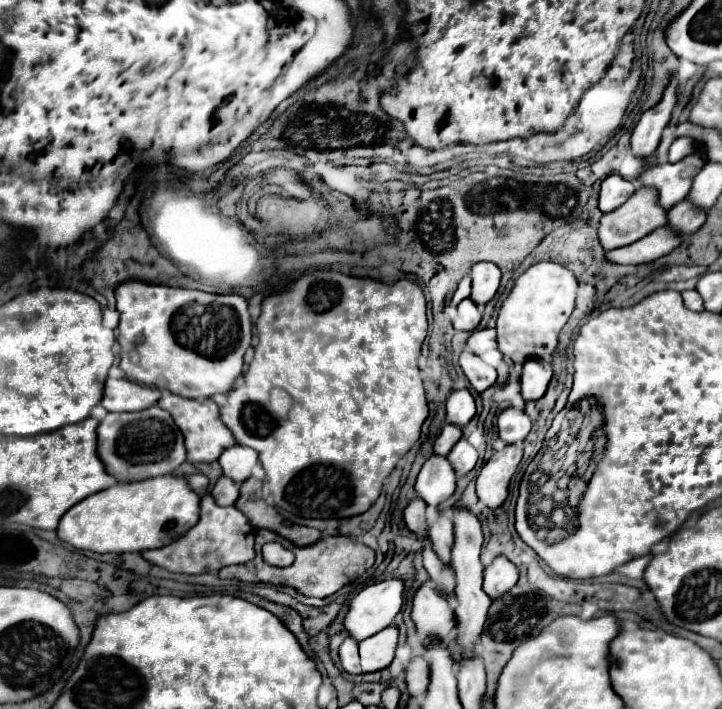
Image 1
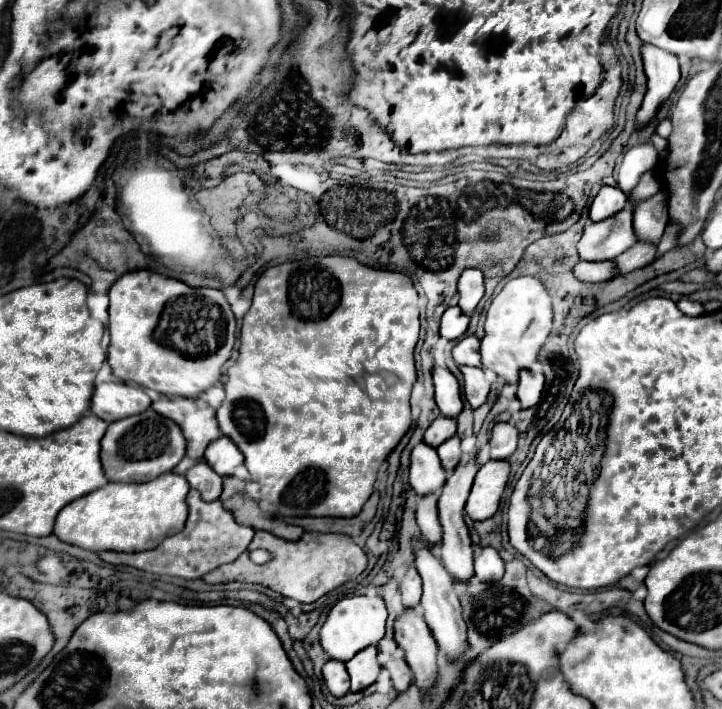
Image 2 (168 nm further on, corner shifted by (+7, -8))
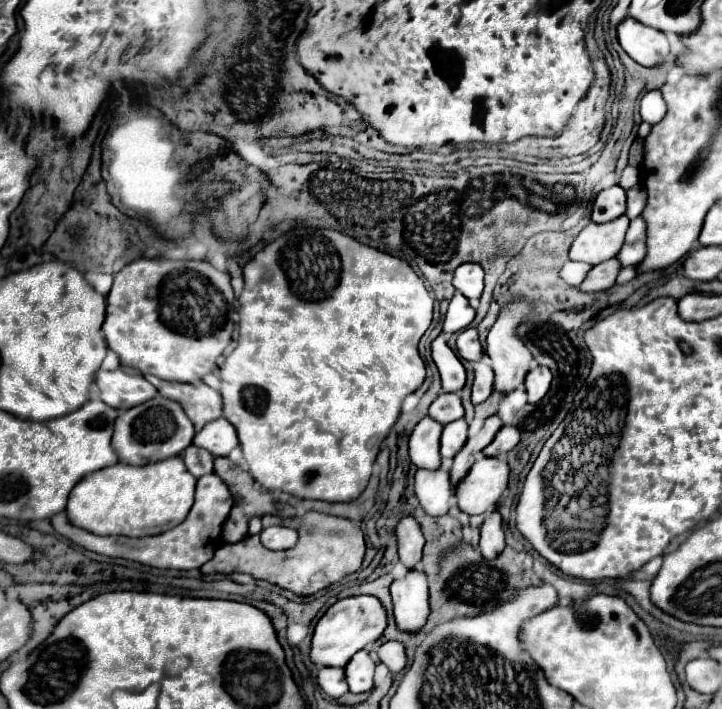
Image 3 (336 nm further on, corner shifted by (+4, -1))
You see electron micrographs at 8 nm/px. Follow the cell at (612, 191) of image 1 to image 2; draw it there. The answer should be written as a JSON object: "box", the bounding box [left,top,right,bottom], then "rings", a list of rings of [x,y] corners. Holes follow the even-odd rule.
{"box":[590,186,626,222],"rings":[[[602,186],[596,194],[592,206],[590,206],[590,218],[594,222],[600,222],[604,218],[610,218],[612,214],[620,212],[626,204],[626,194],[616,186]]]}

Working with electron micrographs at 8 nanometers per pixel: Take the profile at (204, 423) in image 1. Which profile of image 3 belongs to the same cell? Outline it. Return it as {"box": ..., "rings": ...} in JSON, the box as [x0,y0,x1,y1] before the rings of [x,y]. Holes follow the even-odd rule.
{"box":[147,375,223,431],"rings":[[[147,375],[147,379],[157,387],[157,391],[163,397],[171,397],[173,401],[179,401],[183,405],[187,417],[191,417],[195,431],[199,431],[205,423],[219,419],[223,415],[223,401],[221,393],[207,387],[205,383],[175,383],[175,381],[163,381],[153,375]]]}

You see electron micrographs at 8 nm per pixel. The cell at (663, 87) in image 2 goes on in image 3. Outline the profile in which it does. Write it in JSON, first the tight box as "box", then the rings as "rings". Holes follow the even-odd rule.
{"box":[617,17,669,67],"rings":[[[625,17],[617,25],[617,39],[625,53],[645,67],[659,65],[659,61],[669,55],[667,35],[635,21],[633,17]]]}

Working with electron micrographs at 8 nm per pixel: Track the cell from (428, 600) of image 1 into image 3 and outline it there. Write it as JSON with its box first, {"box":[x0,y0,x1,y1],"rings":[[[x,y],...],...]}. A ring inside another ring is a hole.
{"box":[395,517,425,569],"rings":[[[403,517],[399,519],[395,527],[397,547],[399,547],[399,559],[407,569],[415,569],[421,561],[421,551],[425,545],[421,525],[415,517]]]}

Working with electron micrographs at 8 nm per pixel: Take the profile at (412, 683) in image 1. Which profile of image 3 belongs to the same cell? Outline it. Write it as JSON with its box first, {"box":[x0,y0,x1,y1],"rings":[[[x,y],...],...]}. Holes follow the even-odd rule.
{"box":[377,641,407,673],"rings":[[[387,641],[387,643],[379,645],[377,655],[379,655],[379,661],[389,667],[391,673],[399,673],[407,663],[405,649],[403,649],[403,645],[399,641]]]}

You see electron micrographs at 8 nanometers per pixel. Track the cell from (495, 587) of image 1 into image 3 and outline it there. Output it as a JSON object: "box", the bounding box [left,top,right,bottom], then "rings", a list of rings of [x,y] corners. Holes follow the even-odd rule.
{"box":[479,511,505,559],"rings":[[[493,511],[485,523],[481,525],[481,541],[479,541],[479,549],[483,553],[483,557],[493,559],[497,557],[505,547],[505,529],[503,529],[503,519],[499,511]]]}

